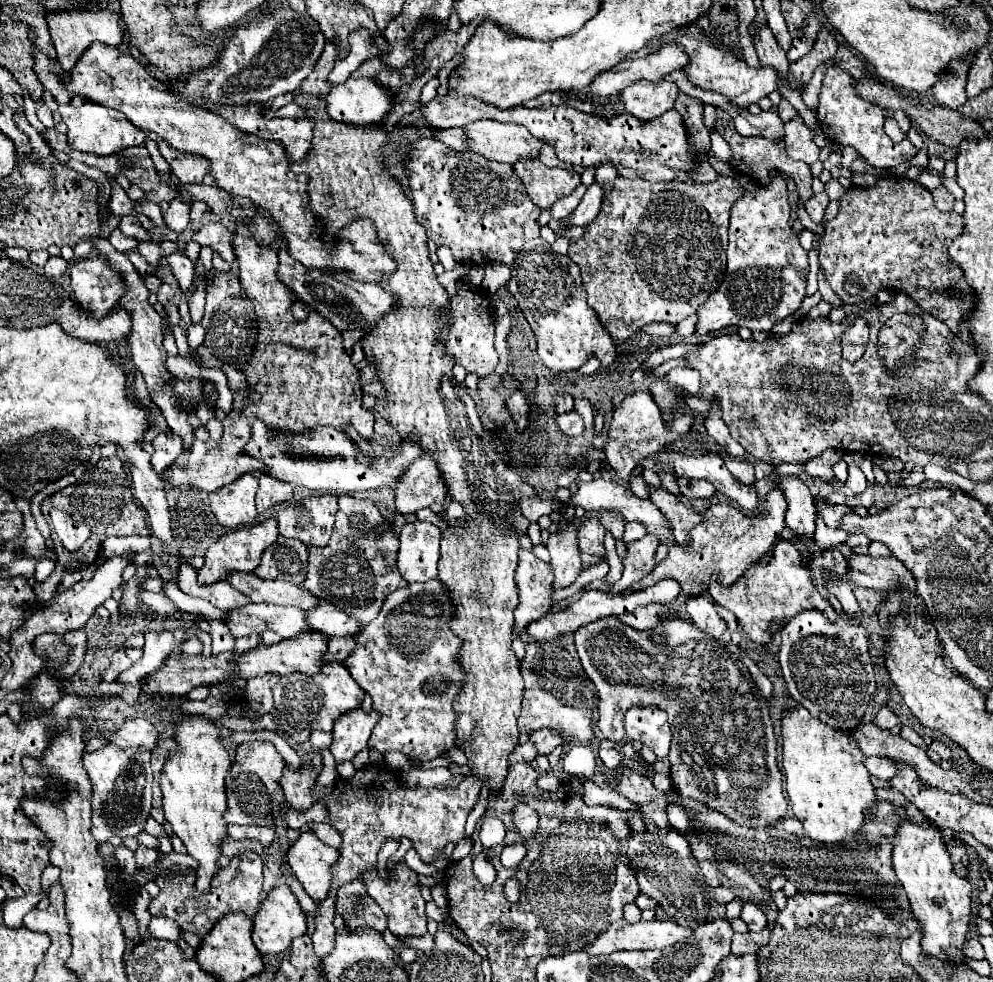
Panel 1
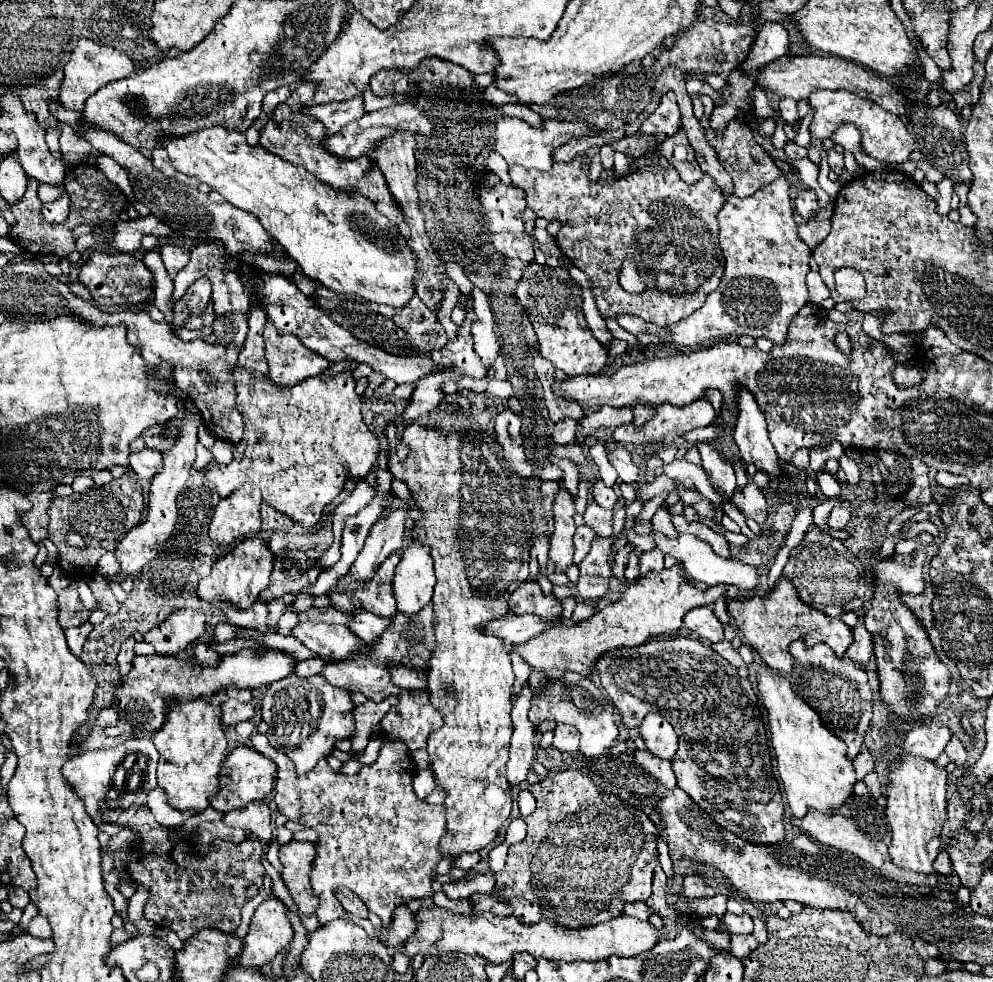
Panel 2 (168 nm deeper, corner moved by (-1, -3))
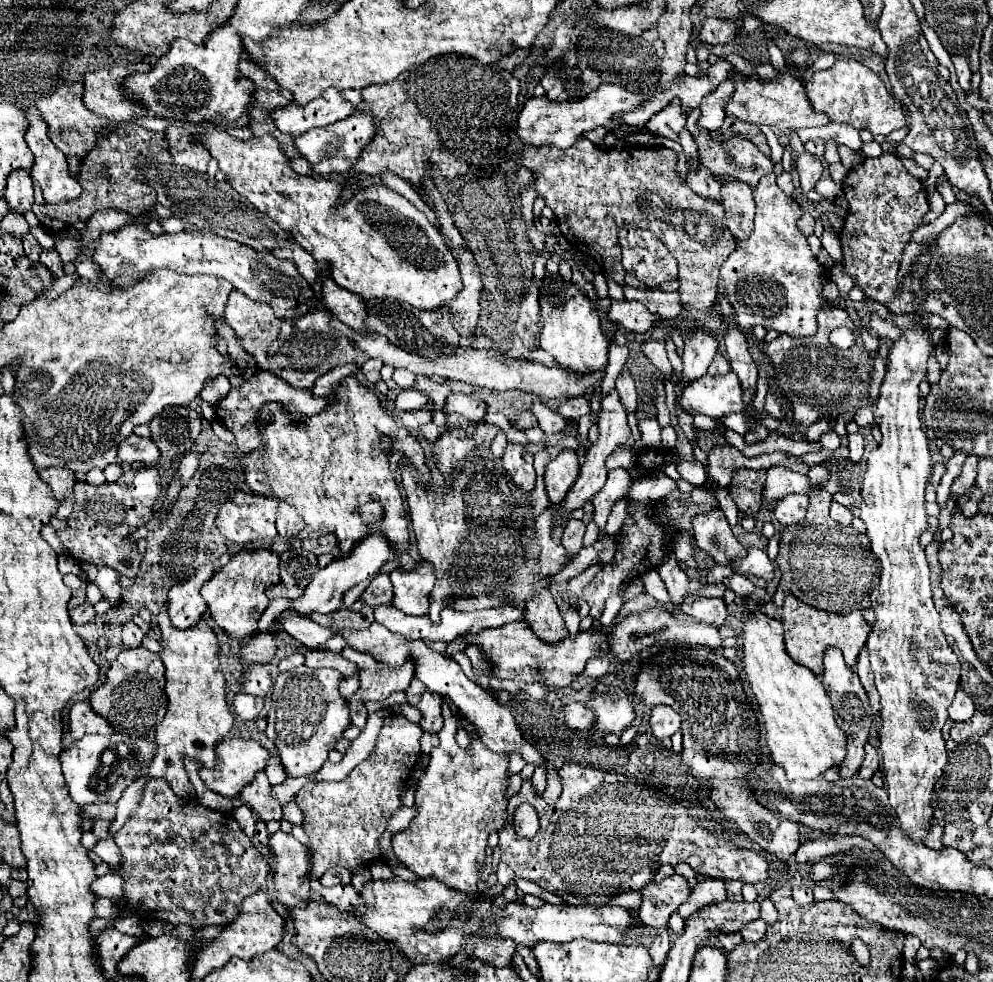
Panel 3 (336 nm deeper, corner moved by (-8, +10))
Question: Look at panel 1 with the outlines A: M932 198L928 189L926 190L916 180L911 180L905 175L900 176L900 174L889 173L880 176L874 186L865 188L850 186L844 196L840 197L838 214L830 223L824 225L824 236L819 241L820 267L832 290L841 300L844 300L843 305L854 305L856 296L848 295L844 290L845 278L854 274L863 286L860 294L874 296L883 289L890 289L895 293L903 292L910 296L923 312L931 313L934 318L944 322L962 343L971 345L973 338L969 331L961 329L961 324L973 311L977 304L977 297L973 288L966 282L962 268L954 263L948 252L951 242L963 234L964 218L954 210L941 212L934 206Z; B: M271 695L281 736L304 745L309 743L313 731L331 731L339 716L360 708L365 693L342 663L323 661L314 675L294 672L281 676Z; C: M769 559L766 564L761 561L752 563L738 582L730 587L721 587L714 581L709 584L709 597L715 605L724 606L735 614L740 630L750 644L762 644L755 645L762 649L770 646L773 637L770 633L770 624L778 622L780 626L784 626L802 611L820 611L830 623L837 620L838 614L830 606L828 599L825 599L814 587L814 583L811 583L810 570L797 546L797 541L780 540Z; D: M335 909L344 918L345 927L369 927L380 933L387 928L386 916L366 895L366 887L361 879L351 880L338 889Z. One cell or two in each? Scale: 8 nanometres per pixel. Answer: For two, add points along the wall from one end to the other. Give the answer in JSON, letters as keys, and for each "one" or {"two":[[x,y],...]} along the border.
{"A":"one","B":"one","C":"one","D":"one"}

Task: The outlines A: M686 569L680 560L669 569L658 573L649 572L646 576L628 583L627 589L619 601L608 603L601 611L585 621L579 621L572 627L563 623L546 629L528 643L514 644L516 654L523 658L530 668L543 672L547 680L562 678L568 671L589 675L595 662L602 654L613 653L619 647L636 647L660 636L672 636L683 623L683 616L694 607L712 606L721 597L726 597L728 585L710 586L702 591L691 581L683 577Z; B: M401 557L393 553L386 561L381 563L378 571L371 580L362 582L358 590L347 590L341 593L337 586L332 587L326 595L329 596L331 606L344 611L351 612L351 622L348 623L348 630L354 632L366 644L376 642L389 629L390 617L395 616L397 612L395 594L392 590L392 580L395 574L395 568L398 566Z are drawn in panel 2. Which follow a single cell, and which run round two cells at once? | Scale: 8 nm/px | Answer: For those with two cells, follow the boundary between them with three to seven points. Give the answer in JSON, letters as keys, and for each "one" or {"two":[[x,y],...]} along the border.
{"A":"one","B":{"two":[[351,612],[353,610],[365,610],[389,618]]}}

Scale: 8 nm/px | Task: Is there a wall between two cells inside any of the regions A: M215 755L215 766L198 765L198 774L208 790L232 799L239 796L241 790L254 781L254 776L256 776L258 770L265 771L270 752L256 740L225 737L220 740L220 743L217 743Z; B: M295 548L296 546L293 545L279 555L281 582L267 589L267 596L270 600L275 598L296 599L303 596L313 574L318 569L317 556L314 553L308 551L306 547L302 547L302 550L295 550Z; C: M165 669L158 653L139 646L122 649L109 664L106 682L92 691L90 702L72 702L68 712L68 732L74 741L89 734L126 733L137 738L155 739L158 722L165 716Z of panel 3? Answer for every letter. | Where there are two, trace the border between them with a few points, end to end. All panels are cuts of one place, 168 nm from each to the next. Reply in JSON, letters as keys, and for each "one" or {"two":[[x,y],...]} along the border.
{"A":"one","B":"one","C":{"two":[[90,702],[89,706],[114,731]]}}

